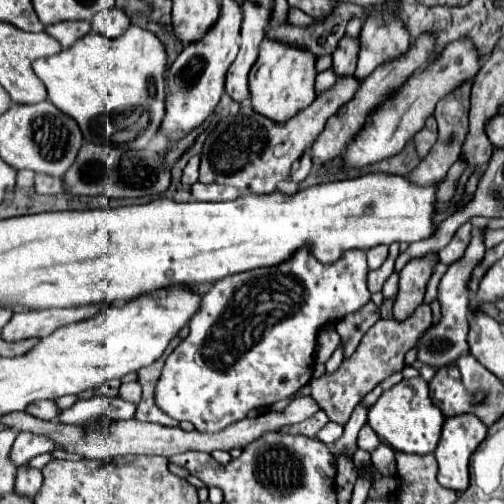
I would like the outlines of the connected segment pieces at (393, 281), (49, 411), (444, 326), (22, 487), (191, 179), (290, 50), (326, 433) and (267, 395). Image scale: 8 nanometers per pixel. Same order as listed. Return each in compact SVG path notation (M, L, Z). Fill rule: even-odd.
M395 271L390 275L382 288L383 298L395 298L398 293L399 275Z
M39 400L39 402L31 402L31 406L27 406L27 412L37 418L43 418L43 420L53 420L57 416L59 408L51 400Z
M473 228L471 232L471 242L463 254L463 258L455 264L451 264L447 268L447 272L443 274L441 282L439 282L439 304L441 304L441 320L433 326L429 326L417 346L417 360L433 366L435 370L441 366L447 366L451 362L455 362L457 358L461 358L463 354L469 352L469 344L467 344L467 316L469 316L469 280L471 274L475 270L475 266L483 260L485 256L485 240L483 240L483 230L481 228Z
M27 466L17 468L17 478L15 478L15 492L25 498L35 498L35 494L43 486L43 474L41 470L33 470Z
M193 156L193 158L187 162L185 170L183 170L181 182L183 182L185 186L191 186L191 184L197 182L197 178L199 178L199 156Z
M265 38L249 74L253 108L275 122L285 122L295 116L297 110L309 106L315 100L315 62L317 58L311 58L307 50L299 50L299 46L287 46L287 42L271 42L271 38Z
M329 422L325 428L319 430L317 440L325 442L327 446L333 446L341 436L343 436L343 426L341 424L335 424L335 422Z
M351 250L351 254L343 254L343 258L339 258L339 262L331 262L331 264L323 264L317 258L311 258L311 254L295 254L295 258L291 258L291 262L283 262L283 266L267 266L267 270L263 270L263 268L249 270L249 272L233 274L233 276L227 276L227 278L215 282L209 288L209 292L205 292L205 296L201 300L199 314L195 314L193 320L189 322L189 330L191 330L189 336L173 350L173 354L165 362L163 374L161 374L161 378L157 382L157 388L155 388L157 406L179 422L181 420L193 422L193 426L201 432L219 432L219 430L243 420L255 408L267 408L267 406L271 406L279 400L285 400L285 398L293 396L303 386L307 386L311 376L313 376L313 366L315 366L315 360L313 360L315 346L313 346L313 342L317 338L317 332L331 322L343 320L347 314L359 310L361 306L365 306L371 300L371 294L367 290L367 272L369 272L367 256L363 254L363 250Z

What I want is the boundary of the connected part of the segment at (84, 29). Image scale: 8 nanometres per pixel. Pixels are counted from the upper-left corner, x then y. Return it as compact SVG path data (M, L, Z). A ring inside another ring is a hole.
M59 22L53 26L45 28L55 40L59 40L59 44L63 48L69 48L75 44L75 40L87 36L91 32L91 24L89 22Z

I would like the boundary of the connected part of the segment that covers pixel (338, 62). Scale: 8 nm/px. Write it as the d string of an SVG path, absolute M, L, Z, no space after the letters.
M343 36L339 40L339 46L333 54L333 68L337 76L345 76L345 74L353 74L355 72L355 64L357 64L357 56L359 56L359 38L351 38L351 36Z

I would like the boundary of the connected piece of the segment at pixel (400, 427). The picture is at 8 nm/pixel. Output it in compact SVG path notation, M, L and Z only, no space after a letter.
M417 376L409 380L401 380L391 390L383 392L381 398L369 408L367 424L377 432L379 440L387 446L391 446L397 452L409 452L409 454L431 454L435 452L435 446L441 438L443 430L443 414L429 398L429 386L427 382Z

